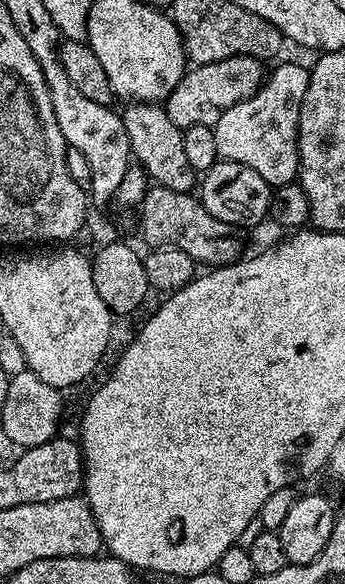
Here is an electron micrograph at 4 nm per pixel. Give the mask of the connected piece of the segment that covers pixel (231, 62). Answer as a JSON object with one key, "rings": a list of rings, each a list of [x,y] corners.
{"rings":[[[234,55],[221,61],[192,66],[165,101],[169,121],[180,129],[197,126],[214,128],[215,123],[221,121],[221,113],[225,113],[225,109],[245,101],[263,86],[263,67],[260,60],[248,55]]]}

